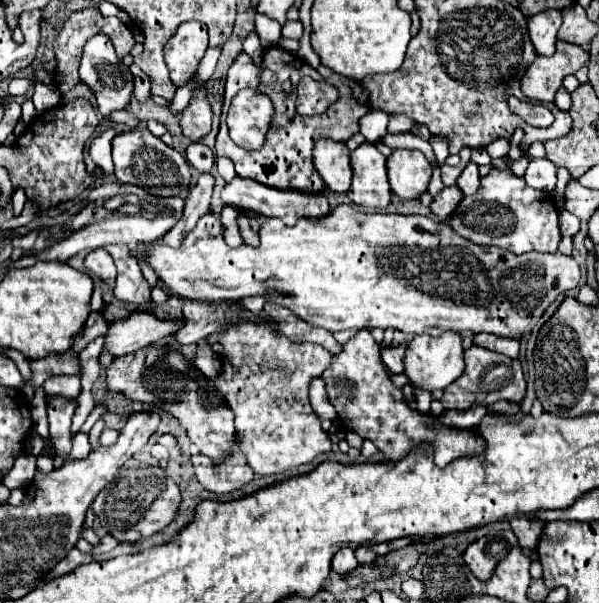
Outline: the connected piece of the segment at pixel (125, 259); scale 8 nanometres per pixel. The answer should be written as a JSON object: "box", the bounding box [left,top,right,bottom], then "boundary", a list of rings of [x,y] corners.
{"box":[107,244,151,306],"boundary":[[[121,244],[107,246],[107,250],[113,256],[117,272],[119,272],[117,284],[115,284],[115,298],[125,304],[147,306],[151,302],[151,296],[149,296],[151,288],[141,274],[137,258],[133,258],[131,250]]]}

